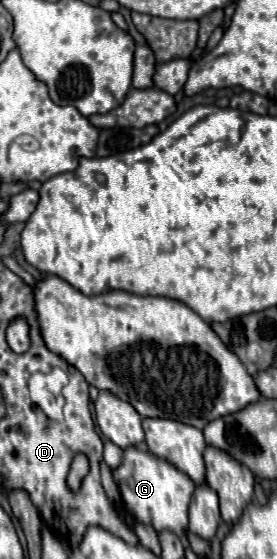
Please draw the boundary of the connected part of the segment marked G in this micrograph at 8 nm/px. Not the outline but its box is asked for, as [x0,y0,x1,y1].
[114,447,196,535]

